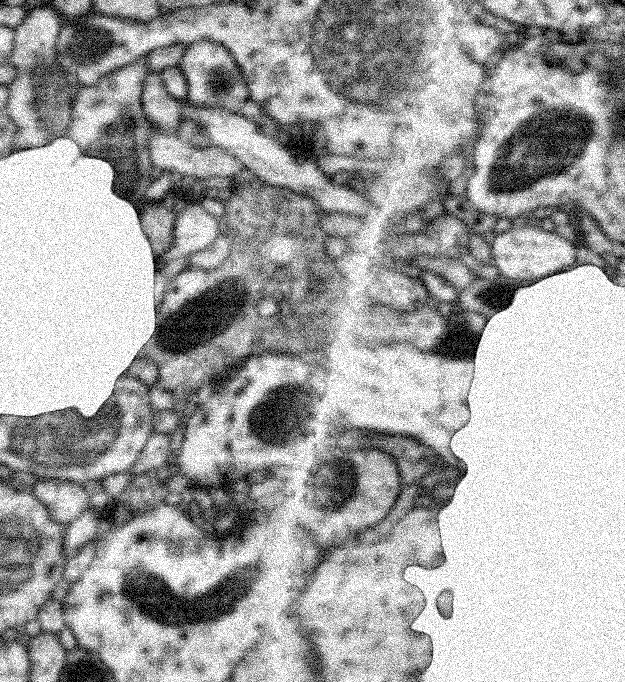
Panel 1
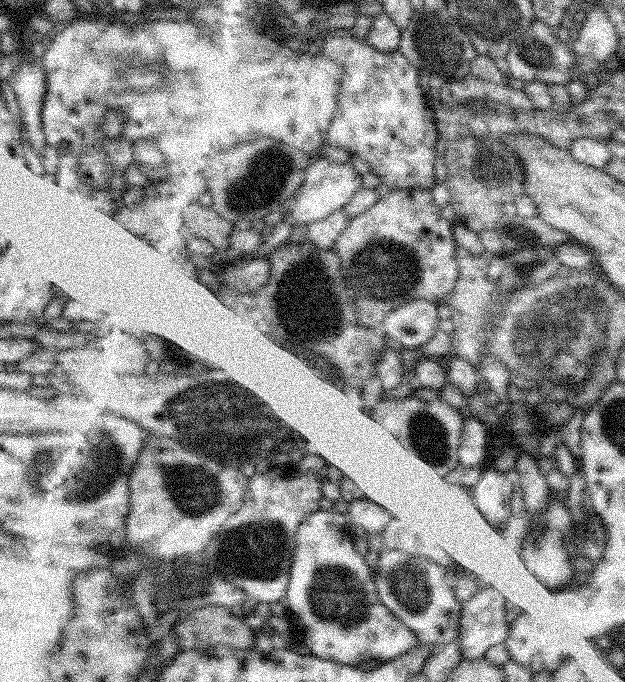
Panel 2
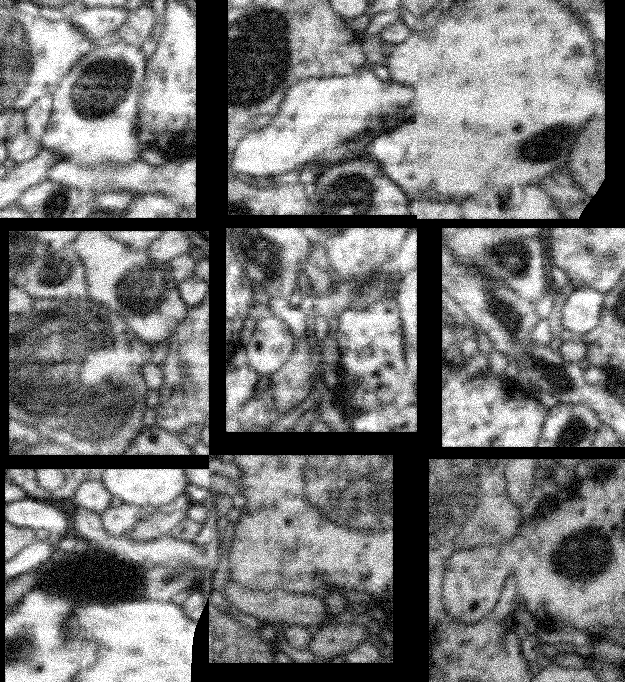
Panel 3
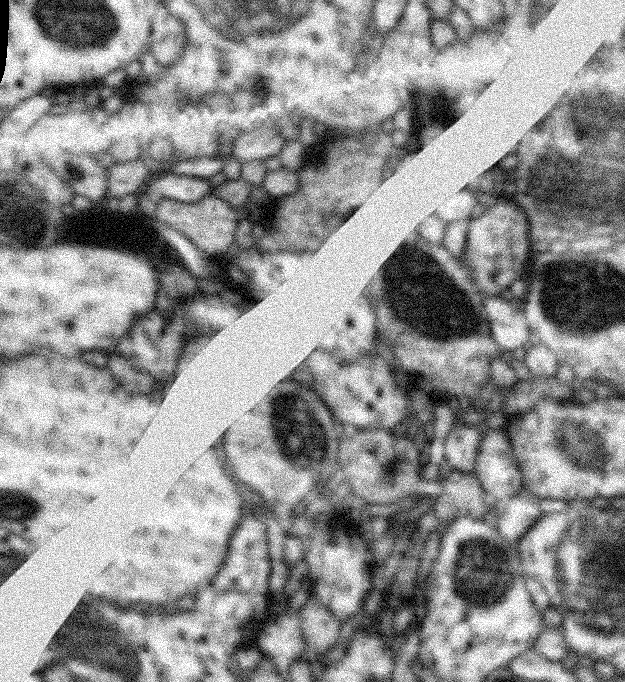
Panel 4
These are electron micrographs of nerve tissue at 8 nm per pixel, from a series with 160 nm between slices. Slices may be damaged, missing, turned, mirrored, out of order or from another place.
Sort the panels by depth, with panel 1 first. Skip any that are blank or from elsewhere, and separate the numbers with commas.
1, 4, 3, 2

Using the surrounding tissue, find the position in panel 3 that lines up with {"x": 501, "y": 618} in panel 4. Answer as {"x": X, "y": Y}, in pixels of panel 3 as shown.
{"x": 76, "y": 130}

